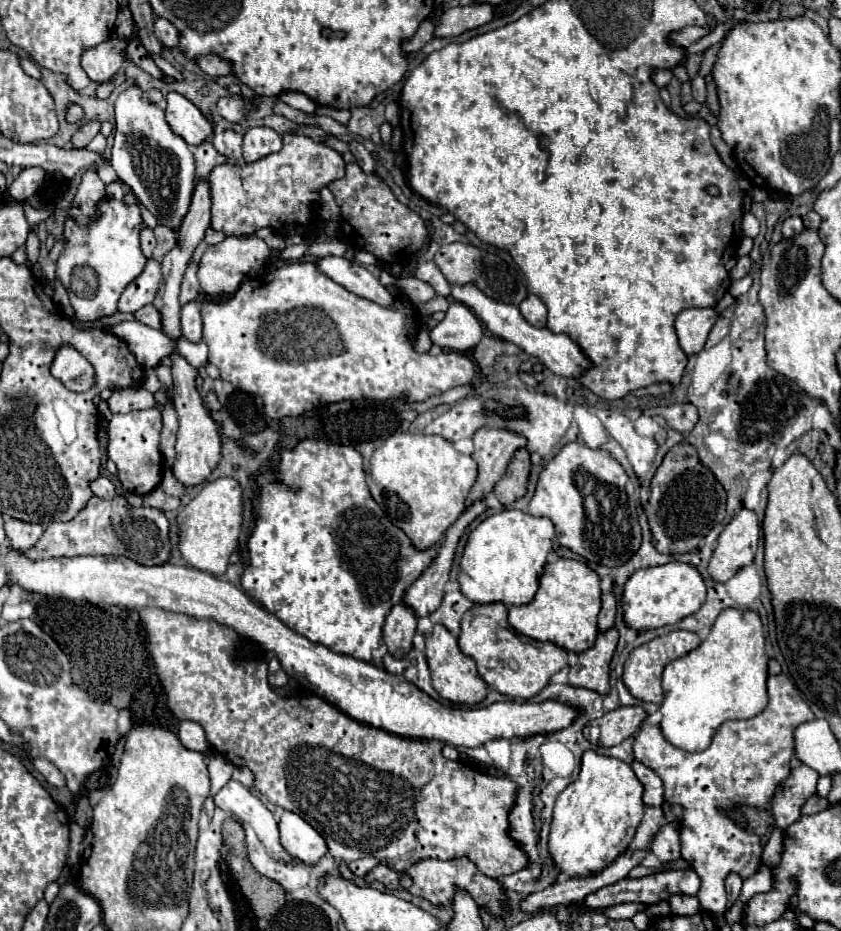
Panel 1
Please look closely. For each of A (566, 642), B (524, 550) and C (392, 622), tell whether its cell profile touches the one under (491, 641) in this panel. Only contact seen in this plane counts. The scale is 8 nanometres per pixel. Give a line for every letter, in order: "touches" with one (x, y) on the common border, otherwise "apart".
A: touches (530, 636)
B: touches (494, 602)
C: apart

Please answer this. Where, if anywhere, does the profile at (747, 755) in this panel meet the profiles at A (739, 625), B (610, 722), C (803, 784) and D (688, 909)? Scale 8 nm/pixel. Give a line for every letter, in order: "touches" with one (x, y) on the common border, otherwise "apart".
A: touches (718, 725)
B: touches (638, 730)
C: touches (778, 788)
D: touches (699, 902)

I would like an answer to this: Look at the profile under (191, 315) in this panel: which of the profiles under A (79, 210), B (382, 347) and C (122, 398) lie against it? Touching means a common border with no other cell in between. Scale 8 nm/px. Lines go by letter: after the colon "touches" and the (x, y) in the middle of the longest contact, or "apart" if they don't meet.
A: apart
B: touches (201, 319)
C: apart

